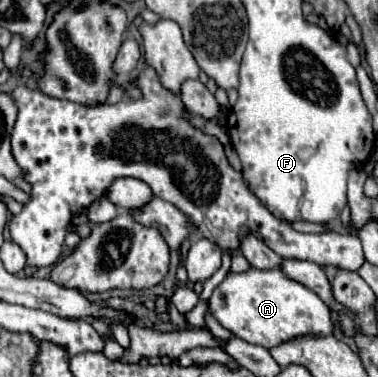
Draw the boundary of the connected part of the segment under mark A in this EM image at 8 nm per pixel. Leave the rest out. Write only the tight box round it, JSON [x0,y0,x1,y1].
[210,269,334,349]

